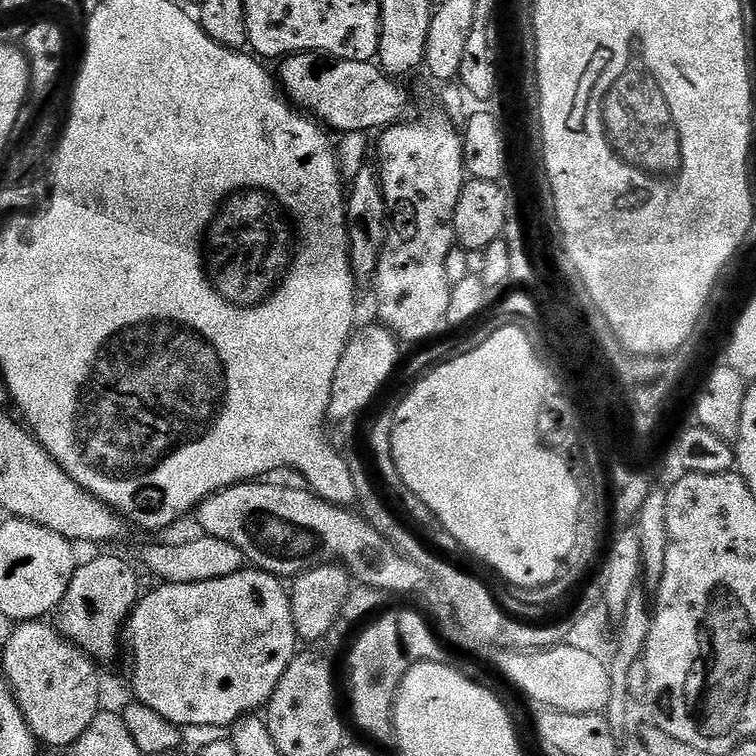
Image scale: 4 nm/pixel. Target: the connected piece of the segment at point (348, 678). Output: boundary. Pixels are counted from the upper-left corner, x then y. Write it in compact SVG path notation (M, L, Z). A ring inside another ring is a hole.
M377 615L363 629L365 632L356 641L351 641L352 649L351 644L347 649L348 665L344 668L344 680L348 683L348 704L352 707L357 726L378 743L391 745L396 738L396 695L402 678L408 673L410 661L399 637L398 615L384 615Z

